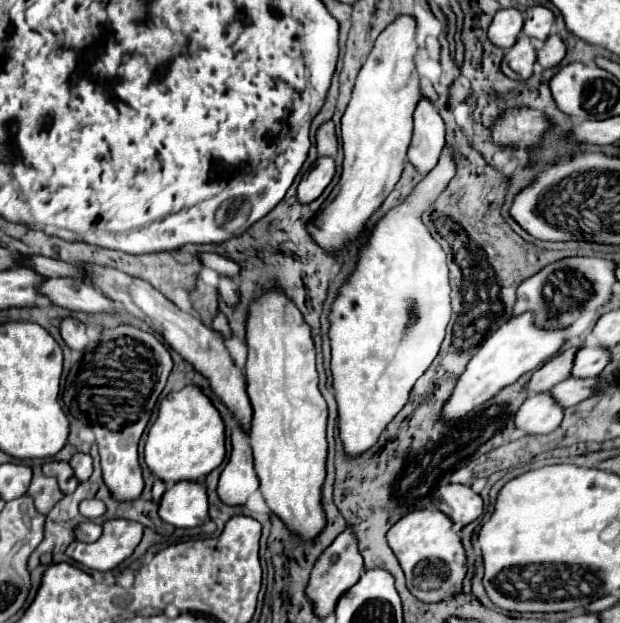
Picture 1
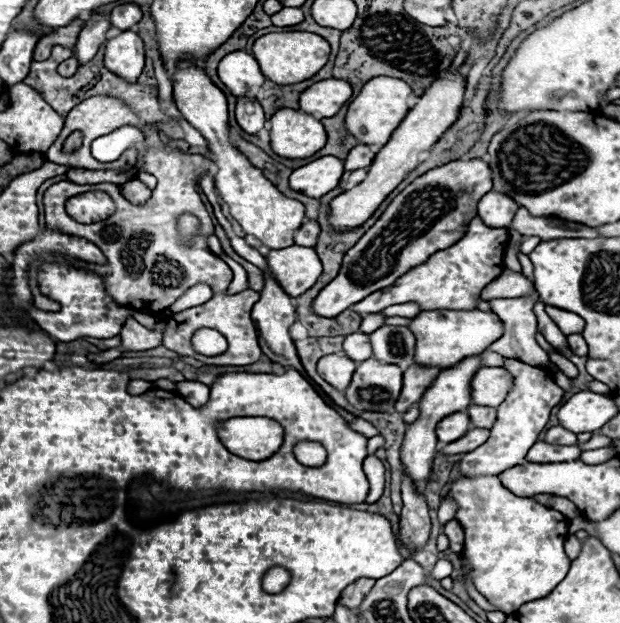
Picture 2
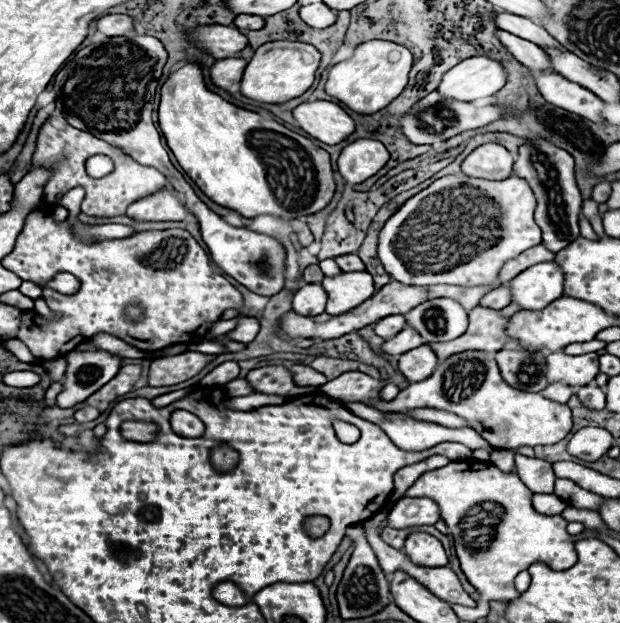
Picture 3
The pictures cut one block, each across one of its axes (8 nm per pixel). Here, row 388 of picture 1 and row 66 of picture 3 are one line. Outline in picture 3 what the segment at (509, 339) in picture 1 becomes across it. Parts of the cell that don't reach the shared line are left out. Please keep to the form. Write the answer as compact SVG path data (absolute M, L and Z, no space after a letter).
M474 56L462 60L452 70L448 70L436 90L444 98L474 102L478 98L488 98L496 94L504 84L506 70L500 62L486 56Z

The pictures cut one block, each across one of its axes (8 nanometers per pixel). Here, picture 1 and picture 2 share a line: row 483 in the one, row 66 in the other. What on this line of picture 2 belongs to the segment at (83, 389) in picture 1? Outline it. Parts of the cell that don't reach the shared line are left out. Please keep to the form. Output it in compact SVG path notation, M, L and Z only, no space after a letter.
M132 30L106 42L104 66L126 82L136 82L144 68L144 44Z

